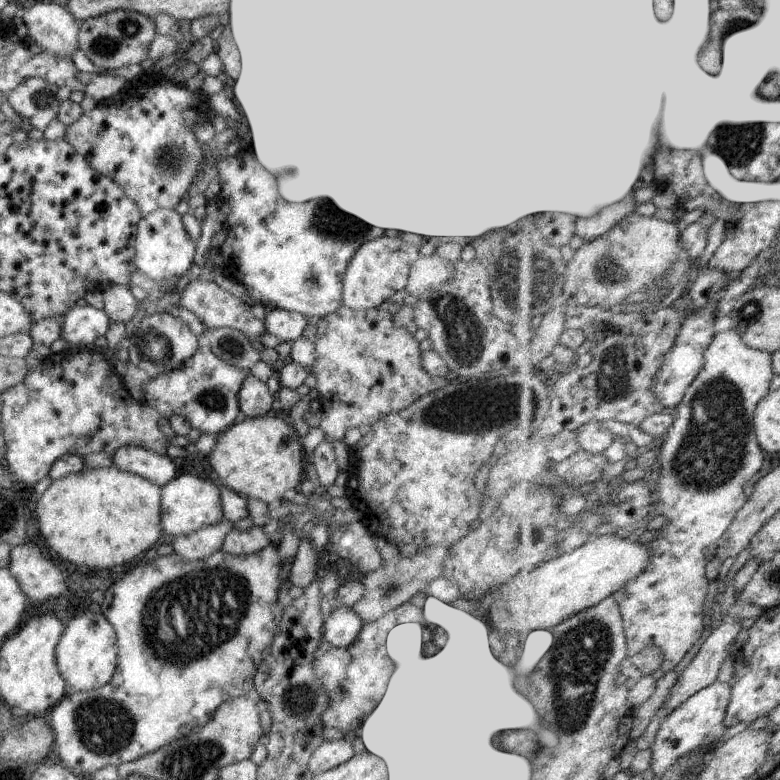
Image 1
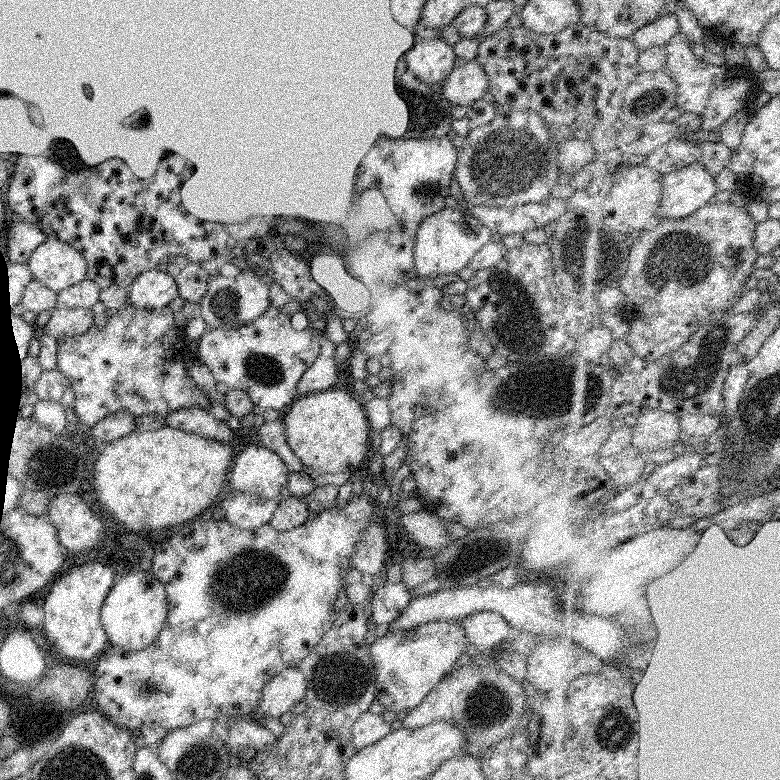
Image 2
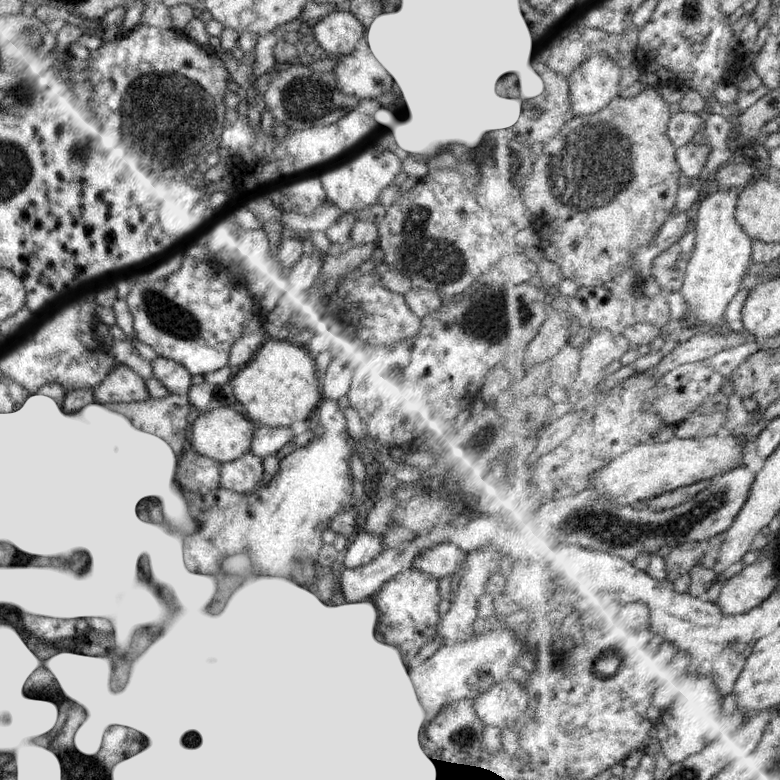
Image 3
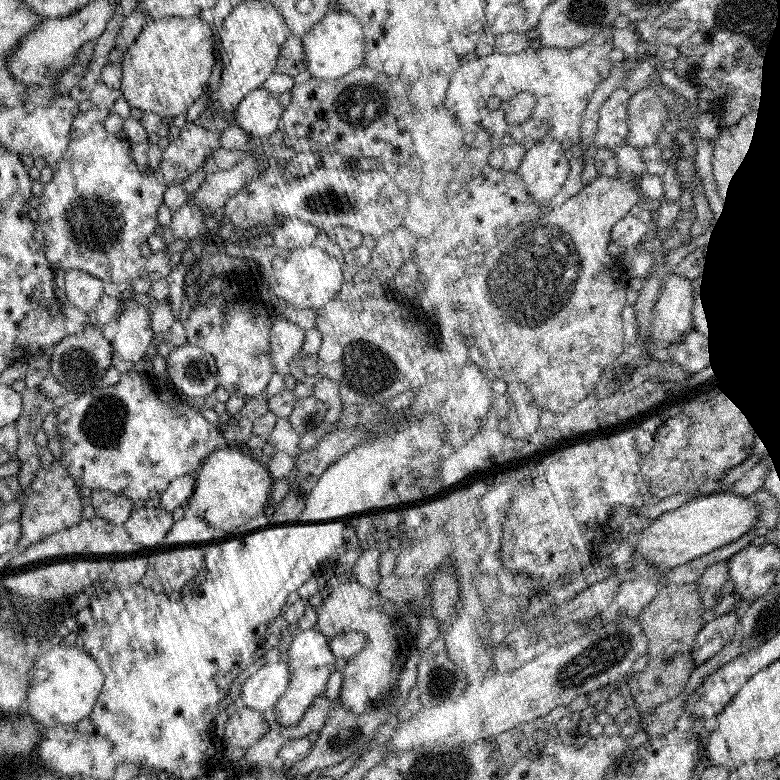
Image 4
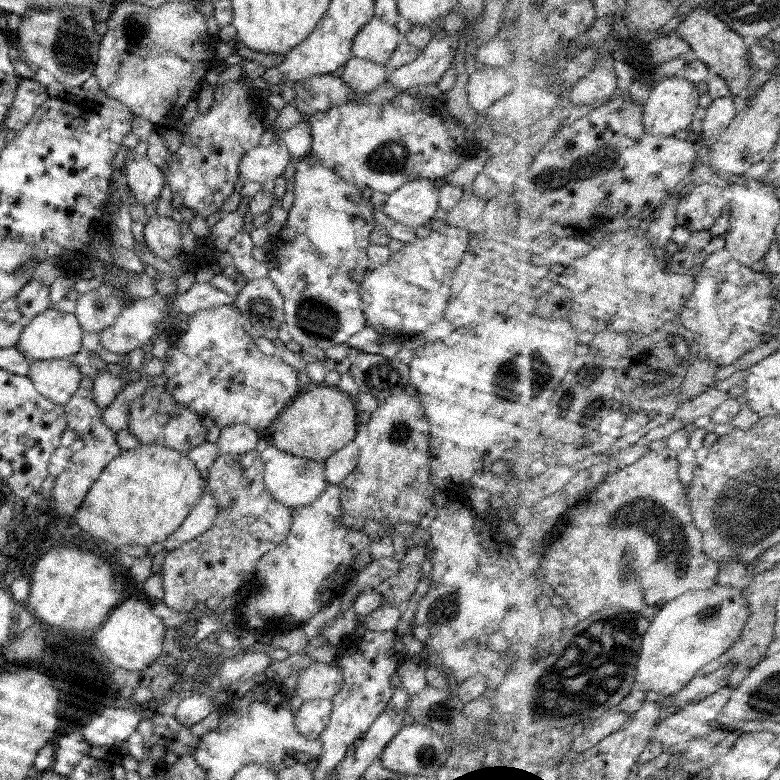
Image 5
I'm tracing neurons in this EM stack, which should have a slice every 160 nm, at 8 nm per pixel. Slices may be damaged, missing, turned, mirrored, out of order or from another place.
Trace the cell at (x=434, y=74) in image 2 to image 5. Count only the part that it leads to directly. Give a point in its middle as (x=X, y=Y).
(x=377, y=40)

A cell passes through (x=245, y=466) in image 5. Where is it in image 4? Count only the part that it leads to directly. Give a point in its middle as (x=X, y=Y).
(x=170, y=567)

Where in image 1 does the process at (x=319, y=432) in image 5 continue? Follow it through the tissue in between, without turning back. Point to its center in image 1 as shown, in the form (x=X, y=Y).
(x=260, y=458)

